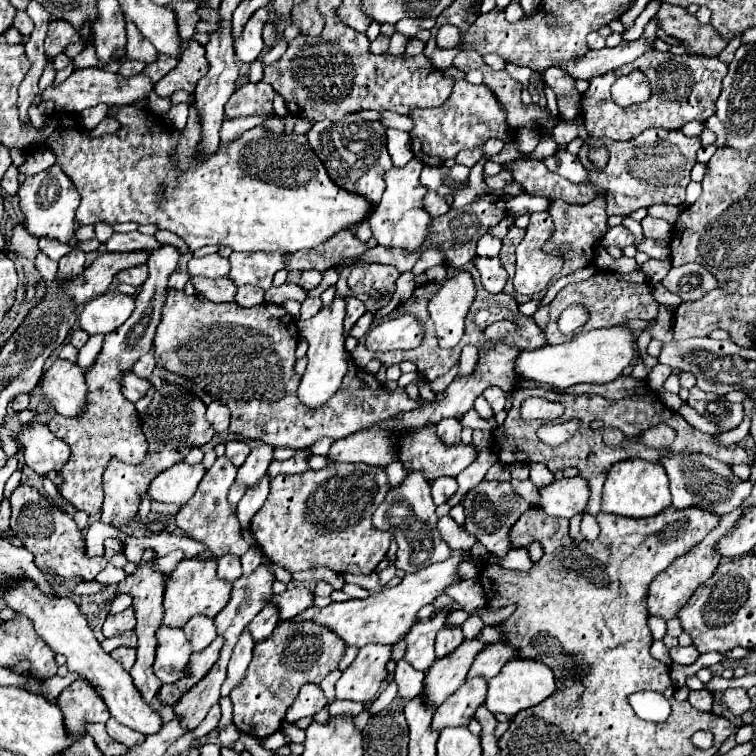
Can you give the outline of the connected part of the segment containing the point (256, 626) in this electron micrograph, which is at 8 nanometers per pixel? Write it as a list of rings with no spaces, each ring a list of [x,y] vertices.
[[[264,606],[258,612],[258,616],[246,626],[246,630],[252,634],[254,642],[262,642],[264,638],[268,638],[268,634],[272,634],[276,622],[278,622],[278,610],[274,606]]]

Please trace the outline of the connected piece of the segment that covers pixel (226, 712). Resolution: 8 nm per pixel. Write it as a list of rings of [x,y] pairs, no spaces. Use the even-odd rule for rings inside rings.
[[[229,697],[220,698],[219,705],[221,708],[221,719],[217,725],[217,727],[212,730],[209,734],[206,735],[206,739],[209,739],[211,737],[217,737],[219,734],[219,731],[226,727],[227,725],[232,723],[232,717],[233,717],[233,706],[231,703],[231,700]]]

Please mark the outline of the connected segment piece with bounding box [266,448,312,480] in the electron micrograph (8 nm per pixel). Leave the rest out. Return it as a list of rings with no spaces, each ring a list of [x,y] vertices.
[[[306,448],[306,450],[298,450],[298,452],[294,452],[294,456],[292,458],[288,458],[288,460],[282,460],[282,462],[272,462],[270,466],[268,466],[268,476],[270,476],[270,480],[272,478],[276,478],[278,474],[300,474],[300,472],[306,472],[308,470],[308,458],[312,456],[312,452],[310,452],[310,448]]]

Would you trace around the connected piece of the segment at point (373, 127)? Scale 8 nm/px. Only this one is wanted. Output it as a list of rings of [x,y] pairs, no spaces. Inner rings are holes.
[[[340,118],[340,122],[318,122],[312,126],[312,130],[306,134],[308,142],[310,142],[310,148],[316,152],[316,156],[324,162],[324,168],[328,170],[330,178],[338,184],[338,186],[344,186],[344,190],[350,190],[350,192],[358,192],[358,194],[364,194],[370,202],[380,202],[380,196],[386,188],[384,184],[384,174],[394,168],[392,166],[392,160],[390,160],[390,154],[386,150],[386,128],[380,124],[380,122],[362,122],[360,126],[356,126],[356,118],[354,122],[344,122]]]

